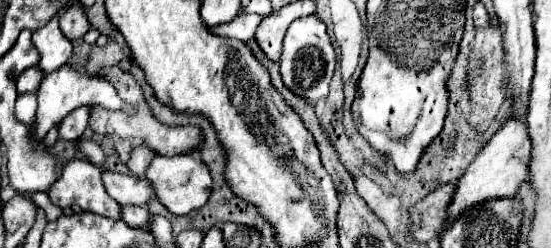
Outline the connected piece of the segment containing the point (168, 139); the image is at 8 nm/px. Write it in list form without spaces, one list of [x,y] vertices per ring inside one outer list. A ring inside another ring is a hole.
[[[105,67],[101,69],[101,73],[97,73],[99,77],[107,79],[119,93],[121,101],[125,103],[125,107],[121,111],[109,111],[109,109],[103,109],[99,105],[91,107],[91,117],[89,117],[89,125],[91,129],[97,133],[97,135],[105,135],[111,139],[115,151],[119,153],[121,161],[127,163],[129,159],[129,153],[131,149],[139,147],[139,145],[145,145],[149,147],[151,151],[159,153],[159,155],[167,155],[167,157],[173,157],[173,155],[181,155],[181,153],[187,153],[191,149],[195,149],[201,141],[201,135],[199,135],[199,129],[195,127],[169,127],[169,125],[163,125],[159,121],[155,121],[151,109],[147,107],[145,99],[143,99],[143,91],[141,87],[137,85],[137,81],[133,79],[133,75],[121,71],[119,67]]]

